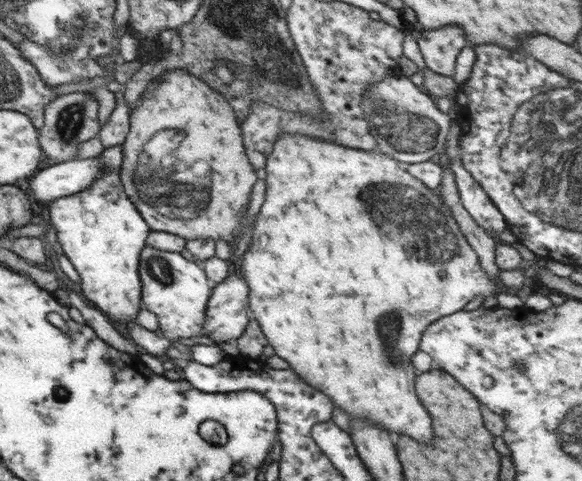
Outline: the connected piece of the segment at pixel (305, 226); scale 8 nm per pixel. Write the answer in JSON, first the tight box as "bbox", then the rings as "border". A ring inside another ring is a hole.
{"bbox":[239,134,503,443],"border":[[[282,134],[275,143],[274,149],[266,156],[266,163],[267,179],[265,183],[267,185],[267,197],[265,197],[265,203],[263,203],[263,207],[261,207],[256,216],[256,223],[252,233],[253,239],[249,245],[249,250],[245,251],[243,255],[239,271],[241,271],[243,278],[247,280],[247,286],[249,286],[248,309],[251,315],[259,322],[261,331],[267,337],[268,344],[275,349],[277,357],[281,357],[281,359],[289,363],[291,370],[299,375],[309,386],[328,395],[334,405],[339,407],[339,409],[343,409],[350,418],[363,419],[367,423],[375,423],[375,425],[383,427],[389,433],[407,435],[407,437],[415,439],[417,443],[431,443],[433,437],[435,437],[435,431],[433,431],[431,415],[425,411],[423,403],[419,401],[419,397],[415,393],[415,377],[417,375],[415,375],[415,367],[411,363],[411,357],[413,357],[413,353],[417,353],[420,350],[423,331],[431,323],[436,323],[438,319],[446,315],[463,310],[463,307],[469,301],[473,301],[478,295],[483,295],[484,299],[497,296],[503,288],[502,285],[487,277],[487,273],[483,271],[479,263],[478,256],[467,243],[463,232],[456,223],[456,219],[452,217],[451,210],[443,203],[443,198],[439,198],[435,191],[431,191],[431,188],[427,188],[422,183],[415,183],[414,177],[405,171],[405,166],[401,165],[394,156],[378,152],[377,150],[350,149],[300,134],[297,136]],[[359,199],[363,199],[363,203],[367,203],[367,211],[371,211],[371,217],[375,219],[375,223],[379,223],[379,227],[385,233],[395,235],[395,239],[399,239],[399,243],[405,243],[407,247],[411,247],[411,249],[407,249],[409,255],[405,253],[403,247],[397,247],[387,235],[381,235],[381,231],[371,221],[371,217],[365,217],[363,203],[359,203]],[[381,325],[385,325],[385,333],[389,333],[389,337],[379,333]]]}

